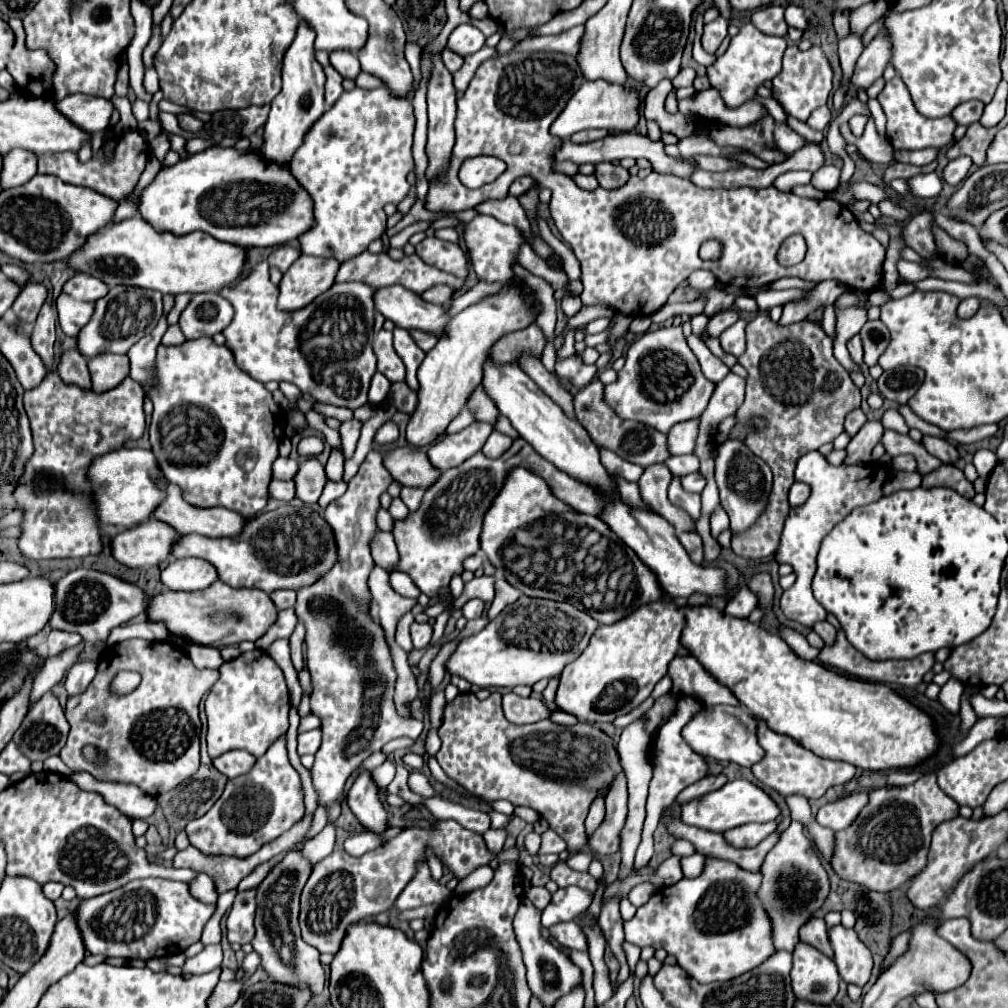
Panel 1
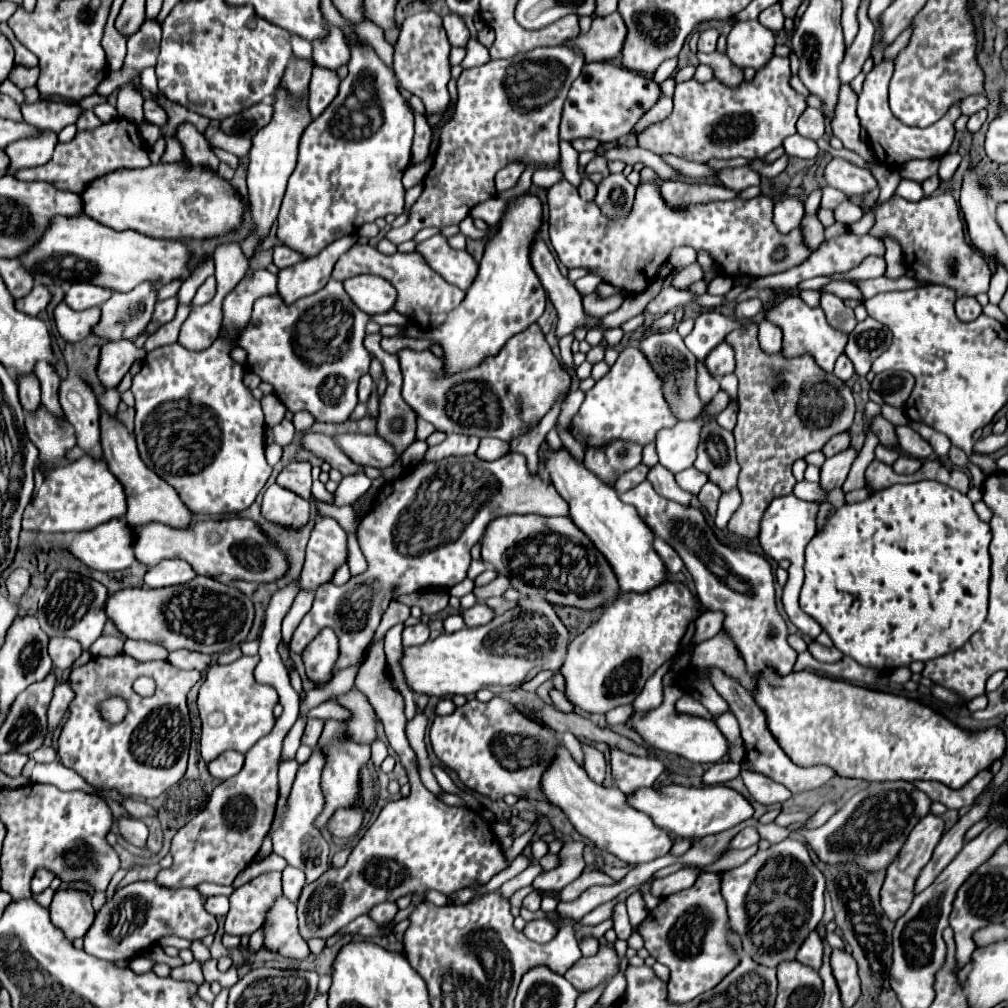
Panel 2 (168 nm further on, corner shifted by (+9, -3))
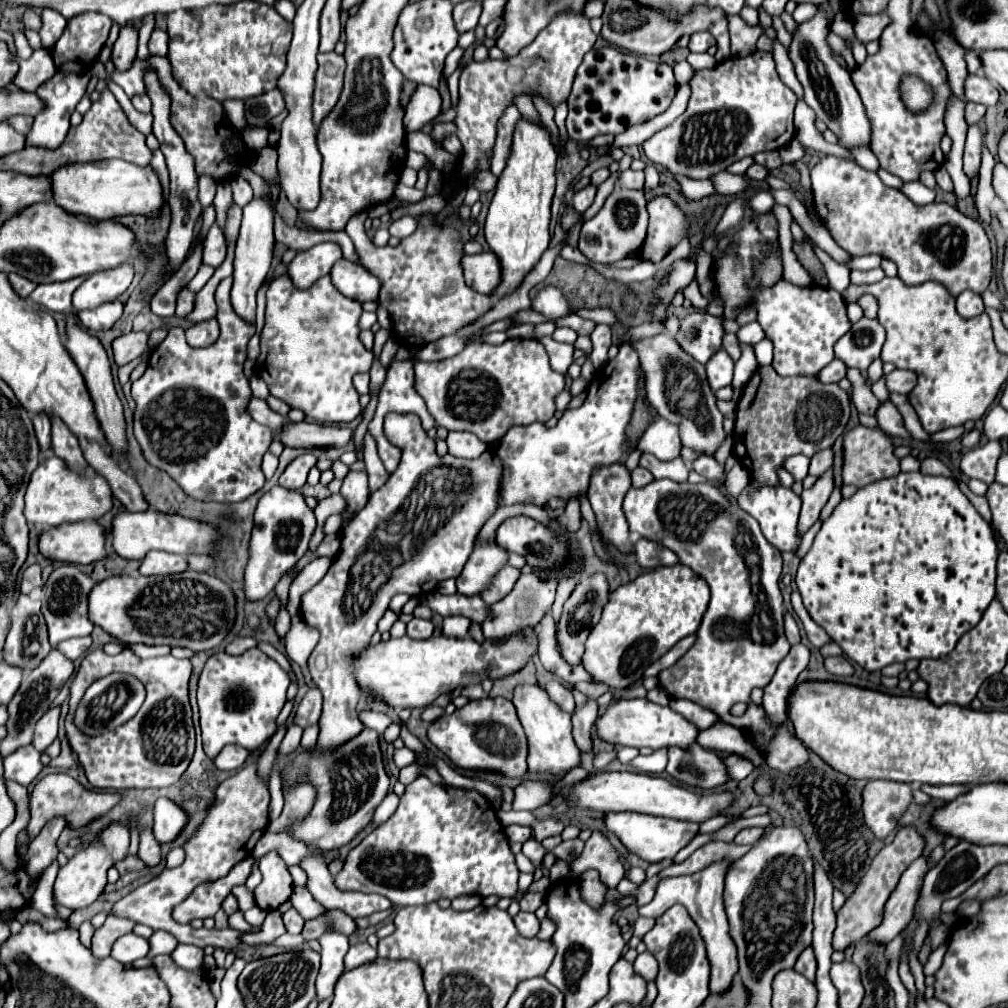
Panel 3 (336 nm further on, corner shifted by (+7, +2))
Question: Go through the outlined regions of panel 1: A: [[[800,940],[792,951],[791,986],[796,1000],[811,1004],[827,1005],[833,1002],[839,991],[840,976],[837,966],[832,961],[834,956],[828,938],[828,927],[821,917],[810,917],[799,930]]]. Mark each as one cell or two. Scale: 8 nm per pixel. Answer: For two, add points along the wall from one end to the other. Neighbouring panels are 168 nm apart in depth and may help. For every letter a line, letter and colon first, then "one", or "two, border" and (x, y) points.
A: two, border (799, 940), (807, 942), (831, 958)

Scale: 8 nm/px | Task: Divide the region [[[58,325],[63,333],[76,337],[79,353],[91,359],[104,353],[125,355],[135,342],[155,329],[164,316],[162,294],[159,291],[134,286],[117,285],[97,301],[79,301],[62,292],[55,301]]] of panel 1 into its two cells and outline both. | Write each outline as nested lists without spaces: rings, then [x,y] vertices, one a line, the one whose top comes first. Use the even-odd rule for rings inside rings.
[[[117,285],[94,302],[91,320],[76,335],[78,351],[87,359],[104,353],[127,354],[135,342],[151,333],[156,322],[164,316],[162,294],[155,290]]]
[[[62,292],[55,301],[58,312],[58,325],[63,333],[76,337],[79,331],[91,320],[95,310],[95,302],[79,301]]]

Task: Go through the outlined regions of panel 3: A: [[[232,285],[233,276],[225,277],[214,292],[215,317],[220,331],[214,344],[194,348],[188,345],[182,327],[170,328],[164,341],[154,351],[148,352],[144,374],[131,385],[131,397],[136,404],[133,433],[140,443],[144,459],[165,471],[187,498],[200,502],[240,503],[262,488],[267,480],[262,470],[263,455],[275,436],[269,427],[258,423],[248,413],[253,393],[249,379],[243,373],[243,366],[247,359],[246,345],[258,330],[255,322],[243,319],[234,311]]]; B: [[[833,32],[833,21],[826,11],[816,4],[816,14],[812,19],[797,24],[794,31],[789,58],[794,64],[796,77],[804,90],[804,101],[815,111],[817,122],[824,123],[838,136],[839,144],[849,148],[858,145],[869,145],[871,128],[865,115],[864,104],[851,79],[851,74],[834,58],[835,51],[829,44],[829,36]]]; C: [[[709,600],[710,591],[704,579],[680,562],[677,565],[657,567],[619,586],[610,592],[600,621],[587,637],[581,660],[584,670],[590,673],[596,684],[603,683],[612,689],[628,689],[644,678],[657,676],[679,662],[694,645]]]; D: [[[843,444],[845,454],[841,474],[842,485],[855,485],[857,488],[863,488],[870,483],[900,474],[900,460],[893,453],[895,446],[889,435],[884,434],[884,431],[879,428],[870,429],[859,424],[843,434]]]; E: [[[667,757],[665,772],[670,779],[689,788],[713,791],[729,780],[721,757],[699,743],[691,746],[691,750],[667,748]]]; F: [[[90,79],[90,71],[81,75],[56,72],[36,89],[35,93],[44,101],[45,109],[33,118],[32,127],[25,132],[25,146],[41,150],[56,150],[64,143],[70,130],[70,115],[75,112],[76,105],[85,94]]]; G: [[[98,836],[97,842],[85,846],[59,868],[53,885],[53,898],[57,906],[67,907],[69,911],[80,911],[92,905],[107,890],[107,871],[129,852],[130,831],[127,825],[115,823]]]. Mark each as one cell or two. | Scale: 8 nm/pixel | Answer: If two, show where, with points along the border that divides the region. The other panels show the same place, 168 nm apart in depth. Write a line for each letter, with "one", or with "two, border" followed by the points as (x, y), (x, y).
A: one
B: one
C: two, border (696, 634), (684, 636), (643, 672), (644, 677)
D: one
E: one
F: one
G: one

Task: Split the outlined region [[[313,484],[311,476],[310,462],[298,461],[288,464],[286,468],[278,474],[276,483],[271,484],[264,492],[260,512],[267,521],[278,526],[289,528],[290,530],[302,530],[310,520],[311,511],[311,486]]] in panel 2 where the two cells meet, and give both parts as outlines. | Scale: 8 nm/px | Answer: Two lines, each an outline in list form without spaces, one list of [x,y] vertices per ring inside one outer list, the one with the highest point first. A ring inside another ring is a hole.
[[[293,461],[291,464],[288,464],[288,466],[278,474],[276,483],[282,486],[282,488],[298,494],[302,499],[311,501],[311,486],[313,480],[310,462]]]
[[[279,484],[264,492],[260,512],[267,521],[290,530],[302,530],[310,520],[311,502]]]

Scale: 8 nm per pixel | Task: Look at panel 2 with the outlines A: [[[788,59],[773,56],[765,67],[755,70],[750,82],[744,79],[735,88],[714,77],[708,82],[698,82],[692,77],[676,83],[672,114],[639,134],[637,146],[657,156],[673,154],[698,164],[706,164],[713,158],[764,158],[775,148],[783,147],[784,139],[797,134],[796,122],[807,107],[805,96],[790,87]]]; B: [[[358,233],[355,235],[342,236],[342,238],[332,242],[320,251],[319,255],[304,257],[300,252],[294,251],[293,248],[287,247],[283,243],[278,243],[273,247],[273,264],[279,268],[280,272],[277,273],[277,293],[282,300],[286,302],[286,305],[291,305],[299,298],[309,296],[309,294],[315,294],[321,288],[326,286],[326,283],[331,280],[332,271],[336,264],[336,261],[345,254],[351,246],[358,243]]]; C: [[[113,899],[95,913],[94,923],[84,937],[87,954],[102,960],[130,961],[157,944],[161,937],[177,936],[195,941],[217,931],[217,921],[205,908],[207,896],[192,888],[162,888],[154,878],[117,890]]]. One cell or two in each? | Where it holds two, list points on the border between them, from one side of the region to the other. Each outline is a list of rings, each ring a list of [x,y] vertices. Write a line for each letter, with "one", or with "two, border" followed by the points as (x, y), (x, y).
A: one
B: two, border (305, 257), (303, 260), (280, 269)
C: one

